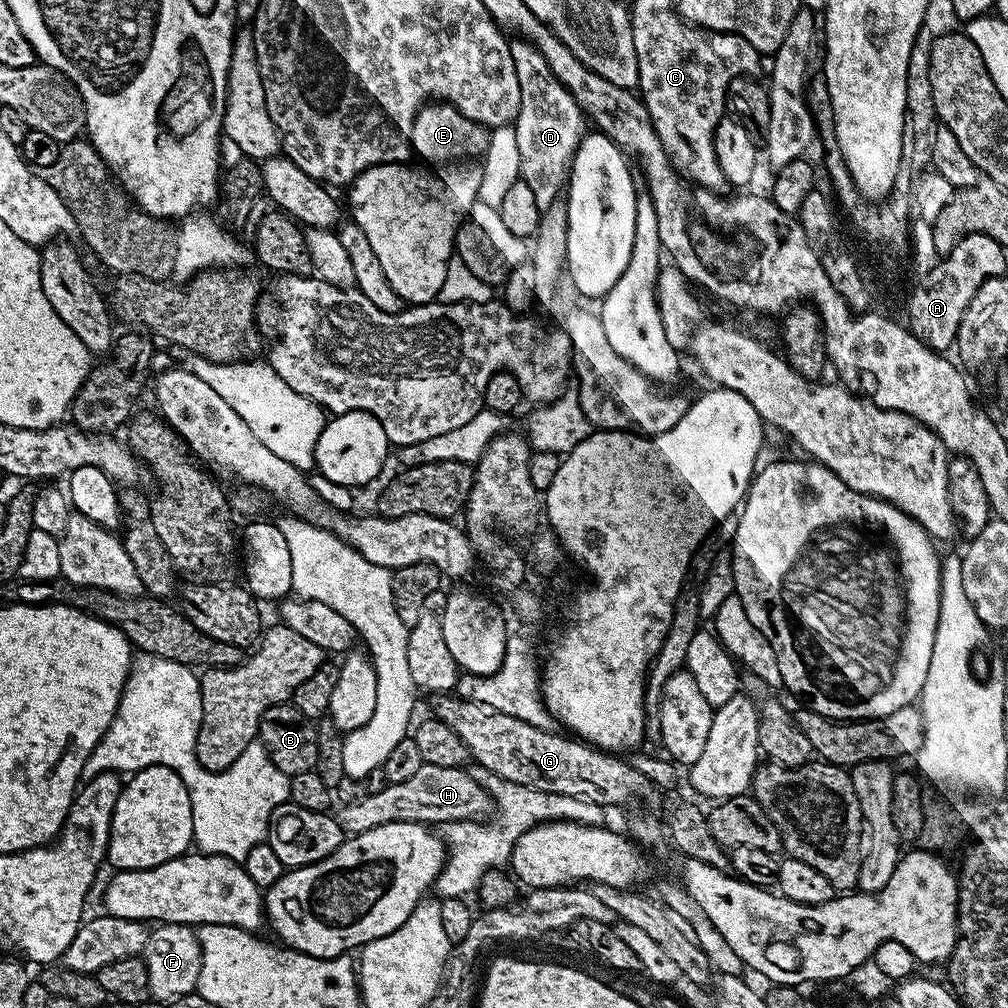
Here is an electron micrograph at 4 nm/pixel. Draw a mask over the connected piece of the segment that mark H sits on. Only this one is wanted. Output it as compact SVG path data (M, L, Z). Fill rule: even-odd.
M424 764L406 782L388 784L386 790L369 792L358 802L345 804L339 809L338 819L345 833L355 834L386 826L390 822L414 822L429 826L447 826L453 820L479 820L491 817L494 812L492 795L478 783L471 771L450 766Z

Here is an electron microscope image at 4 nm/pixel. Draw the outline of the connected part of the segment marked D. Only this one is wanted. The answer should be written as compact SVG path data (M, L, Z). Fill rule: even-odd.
M516 38L510 42L510 46L522 93L521 105L513 125L518 143L520 177L533 191L540 210L544 212L557 203L565 191L571 160L586 132L586 118L579 101L553 74L537 45Z

